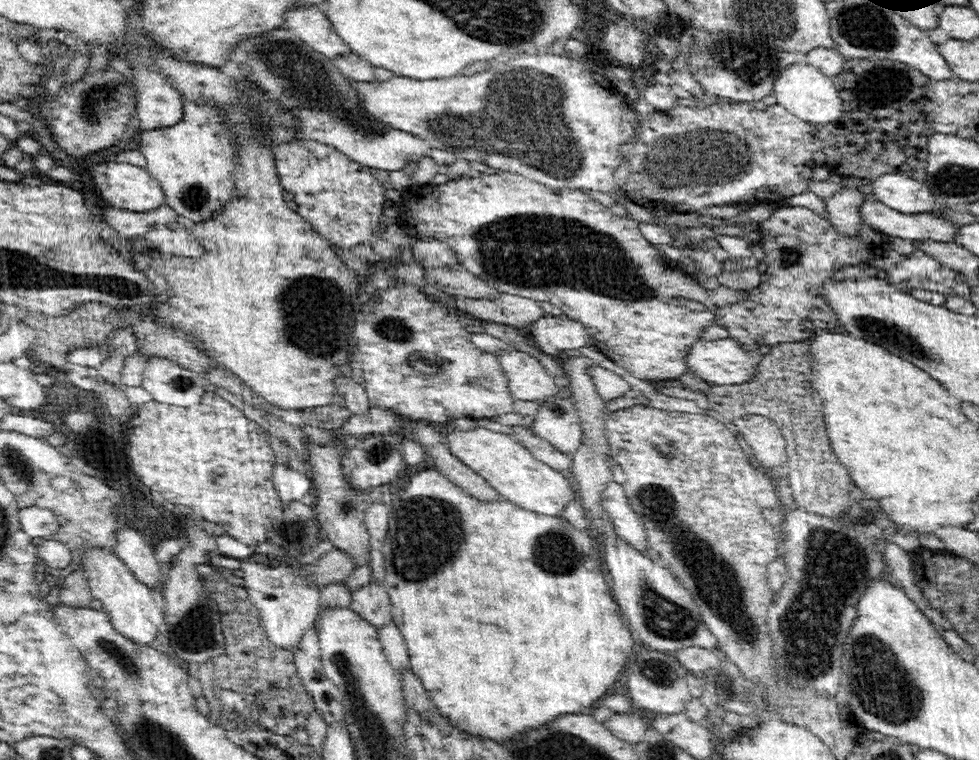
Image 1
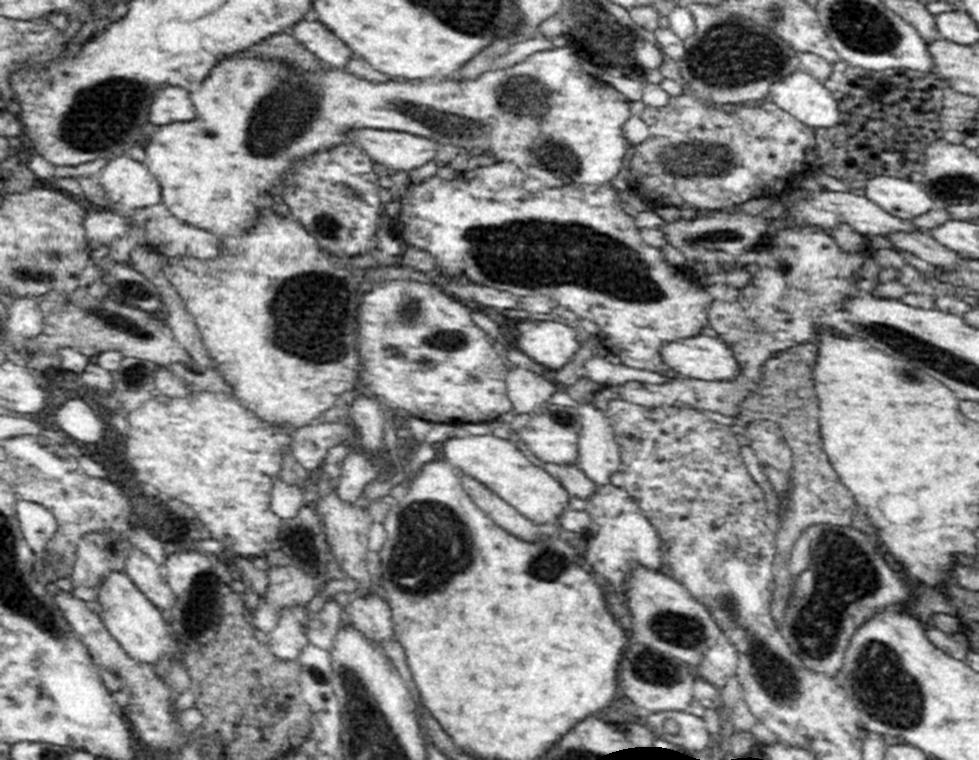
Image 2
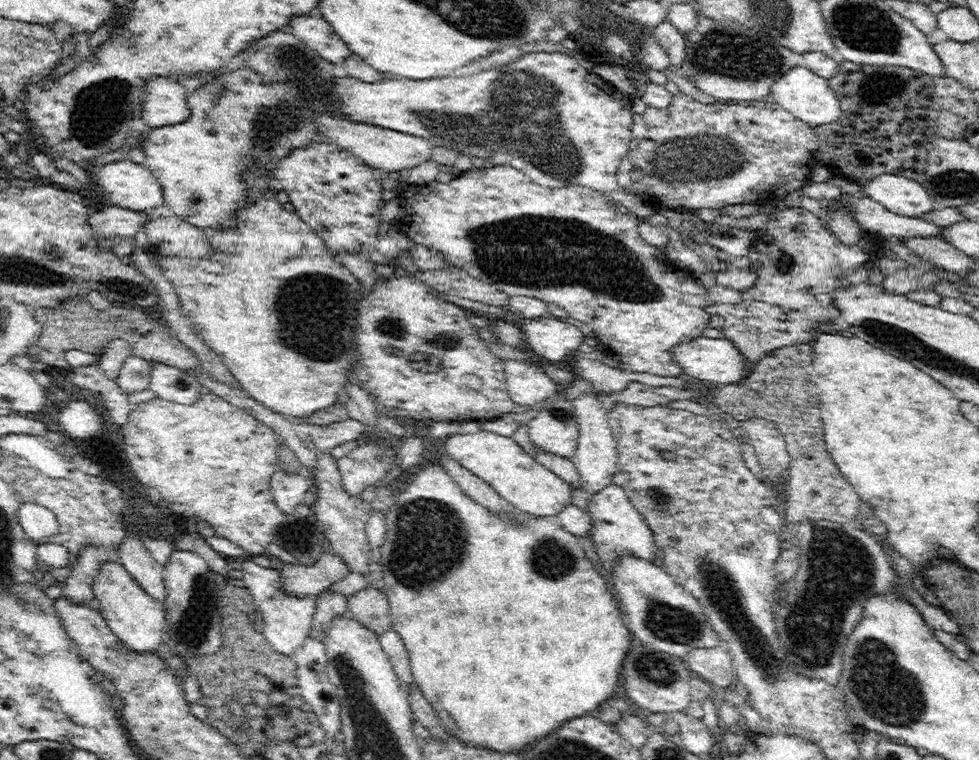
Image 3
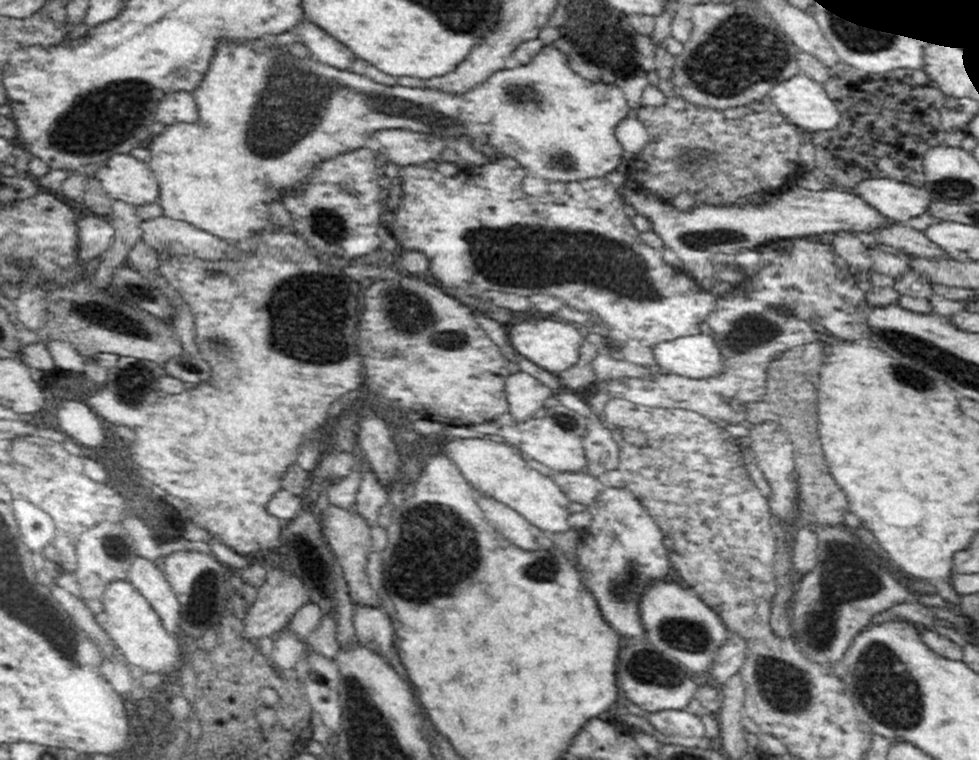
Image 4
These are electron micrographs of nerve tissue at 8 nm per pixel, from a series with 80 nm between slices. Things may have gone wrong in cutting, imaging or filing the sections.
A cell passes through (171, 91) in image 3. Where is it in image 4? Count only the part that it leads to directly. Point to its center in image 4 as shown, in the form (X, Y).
(182, 108)

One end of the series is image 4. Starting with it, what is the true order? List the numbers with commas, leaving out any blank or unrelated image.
4, 2, 3, 1

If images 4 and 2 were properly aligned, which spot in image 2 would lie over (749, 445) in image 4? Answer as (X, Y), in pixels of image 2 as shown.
(749, 445)

